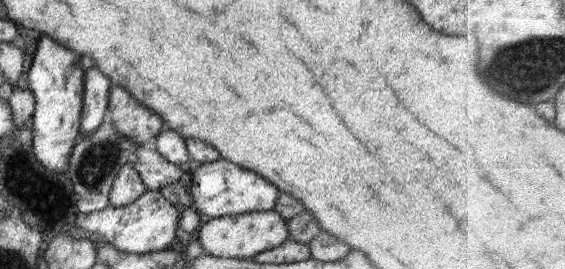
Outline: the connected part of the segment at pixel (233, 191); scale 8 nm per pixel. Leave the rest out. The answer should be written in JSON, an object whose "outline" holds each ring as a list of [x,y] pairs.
{"outline":[[[220,158],[212,163],[202,164],[191,177],[191,197],[193,207],[198,215],[208,215],[210,218],[239,215],[256,211],[270,211],[276,205],[279,193],[275,185],[264,177],[242,169],[239,165]]]}

